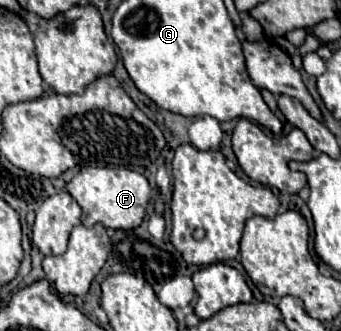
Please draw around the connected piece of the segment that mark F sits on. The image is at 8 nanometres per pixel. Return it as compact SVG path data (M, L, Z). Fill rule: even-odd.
M122 166L120 168L84 168L70 180L66 190L80 204L82 224L86 228L92 228L94 224L102 224L104 228L112 228L112 230L134 230L140 226L150 198L148 180L142 174Z

